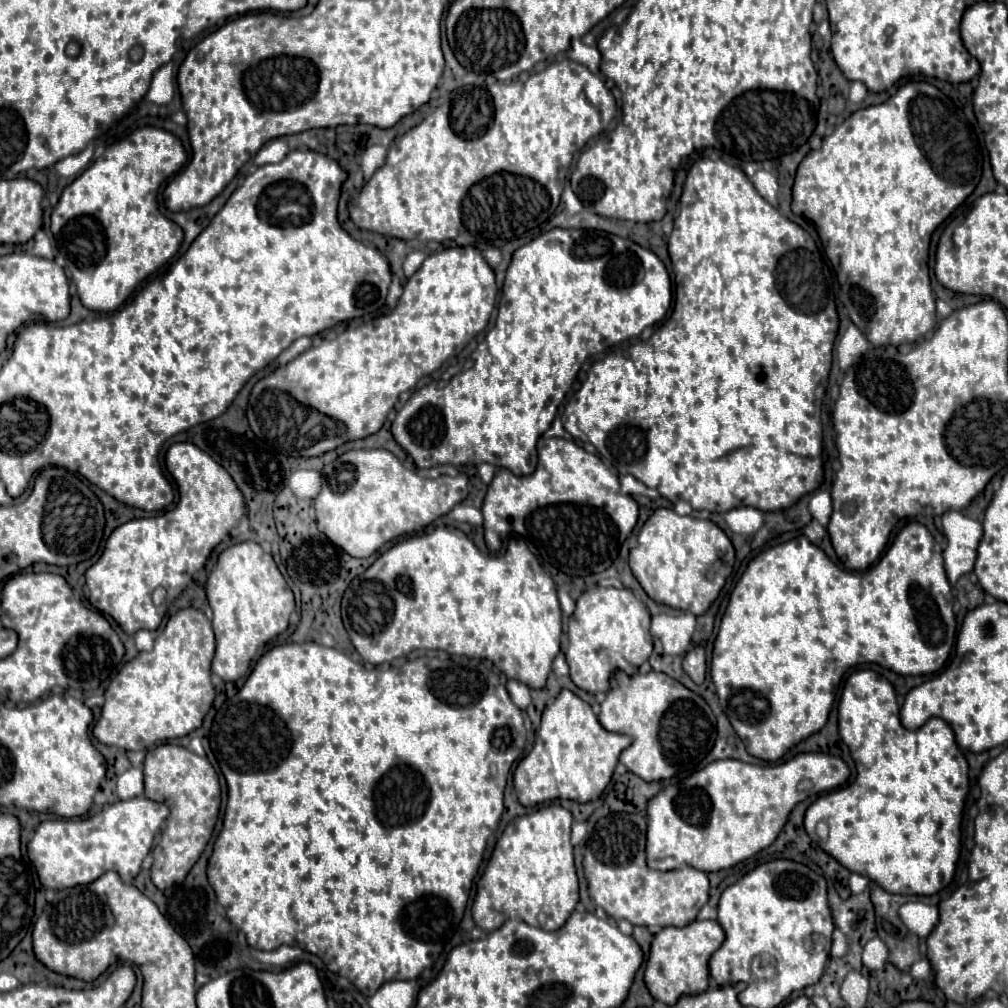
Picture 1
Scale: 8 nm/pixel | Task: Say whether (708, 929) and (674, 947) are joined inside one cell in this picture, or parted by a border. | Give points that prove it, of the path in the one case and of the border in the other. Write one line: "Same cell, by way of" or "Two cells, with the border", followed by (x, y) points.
Same cell, by way of (700, 929), (684, 947)

